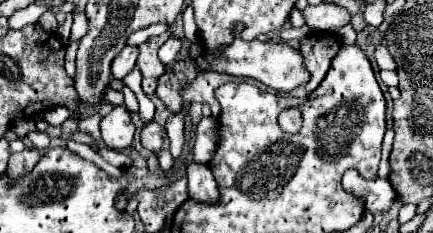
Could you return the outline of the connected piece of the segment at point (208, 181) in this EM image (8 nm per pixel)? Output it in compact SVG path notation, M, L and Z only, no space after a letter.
M189 161L187 163L187 179L189 179L189 197L195 201L213 203L217 201L217 183L207 165Z

